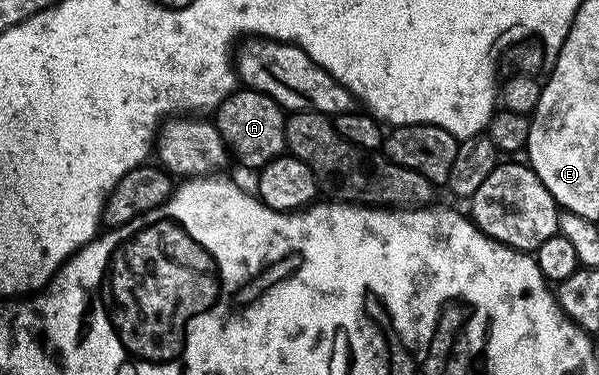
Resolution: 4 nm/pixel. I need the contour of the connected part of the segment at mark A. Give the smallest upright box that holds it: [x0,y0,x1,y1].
[214,89,286,169]

